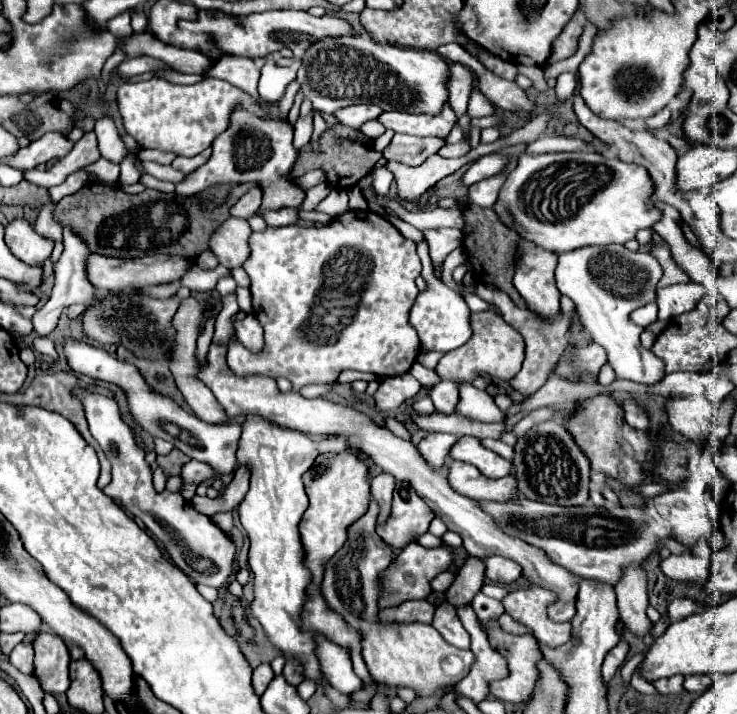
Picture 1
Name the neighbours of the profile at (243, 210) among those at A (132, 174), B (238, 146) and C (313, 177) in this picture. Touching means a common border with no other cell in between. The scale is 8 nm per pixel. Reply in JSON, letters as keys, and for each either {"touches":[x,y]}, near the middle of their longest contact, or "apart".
{"A":"apart","B":{"touches":[262,195]},"C":"apart"}

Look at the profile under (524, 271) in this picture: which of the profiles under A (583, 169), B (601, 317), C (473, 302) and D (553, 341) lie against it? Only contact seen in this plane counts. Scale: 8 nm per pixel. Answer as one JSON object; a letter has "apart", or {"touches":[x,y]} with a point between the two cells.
{"A":{"touches":[540,247]},"B":{"touches":[554,277]},"C":"apart","D":{"touches":[541,319]}}

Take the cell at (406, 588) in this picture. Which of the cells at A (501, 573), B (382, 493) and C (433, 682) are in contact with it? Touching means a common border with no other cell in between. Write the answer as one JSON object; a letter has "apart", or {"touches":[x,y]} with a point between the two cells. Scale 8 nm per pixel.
{"A":"apart","B":"apart","C":{"touches":[384,574]}}

